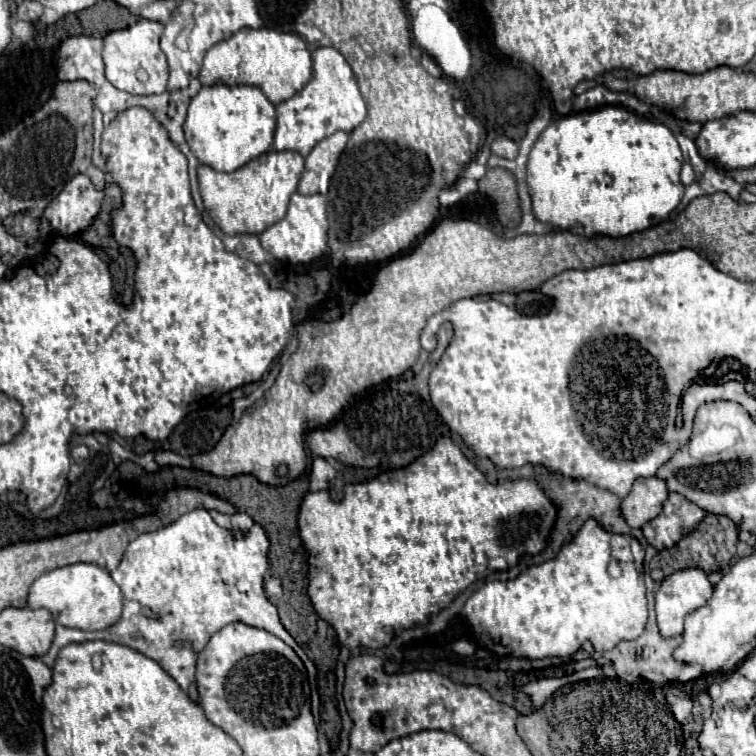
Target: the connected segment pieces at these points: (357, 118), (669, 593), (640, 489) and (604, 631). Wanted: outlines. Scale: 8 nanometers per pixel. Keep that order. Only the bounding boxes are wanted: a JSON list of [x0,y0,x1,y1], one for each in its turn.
[[272,48,366,156],[656,568,712,638],[622,476,668,528],[462,518,648,658]]

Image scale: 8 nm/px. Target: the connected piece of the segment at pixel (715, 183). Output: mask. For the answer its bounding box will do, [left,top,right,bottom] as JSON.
[700,166,740,200]

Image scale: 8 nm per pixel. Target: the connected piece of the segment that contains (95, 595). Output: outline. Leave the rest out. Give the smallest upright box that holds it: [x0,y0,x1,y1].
[28,564,122,630]

